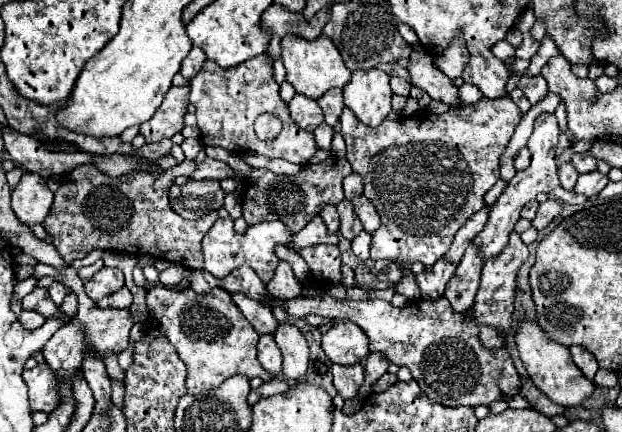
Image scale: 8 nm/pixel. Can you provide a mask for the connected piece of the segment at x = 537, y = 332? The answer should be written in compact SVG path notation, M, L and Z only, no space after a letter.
M521 320L515 332L515 342L519 350L519 358L523 360L523 366L527 368L529 378L533 384L555 404L559 406L577 406L581 404L587 396L593 394L593 382L583 376L583 372L573 364L571 352L567 346L561 346L553 342L545 330L537 322L527 322Z

